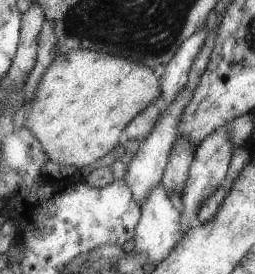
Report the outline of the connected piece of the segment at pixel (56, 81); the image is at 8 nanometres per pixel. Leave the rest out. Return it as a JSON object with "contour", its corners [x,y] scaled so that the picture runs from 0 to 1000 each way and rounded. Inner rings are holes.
{"contour":[[[282,179],[227,193],[141,321],[106,401],[98,456],[145,500],[188,584],[251,606],[322,613],[416,569],[478,515],[478,489],[514,438],[596,380],[639,328],[631,255],[565,241],[529,219],[439,204],[373,182]]]}

